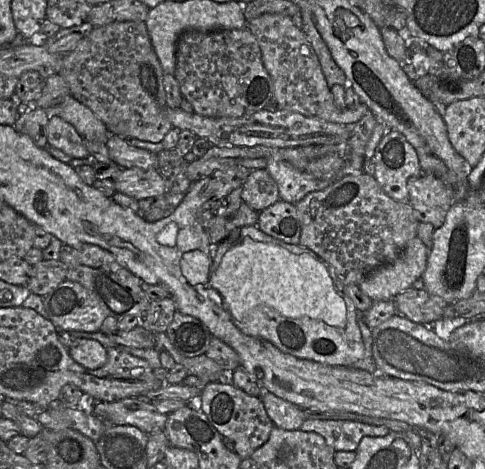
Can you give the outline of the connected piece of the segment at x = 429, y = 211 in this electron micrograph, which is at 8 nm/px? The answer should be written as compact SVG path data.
M422 173L408 180L408 203L416 219L430 223L434 228L443 225L446 215L453 204L450 190L432 174Z

